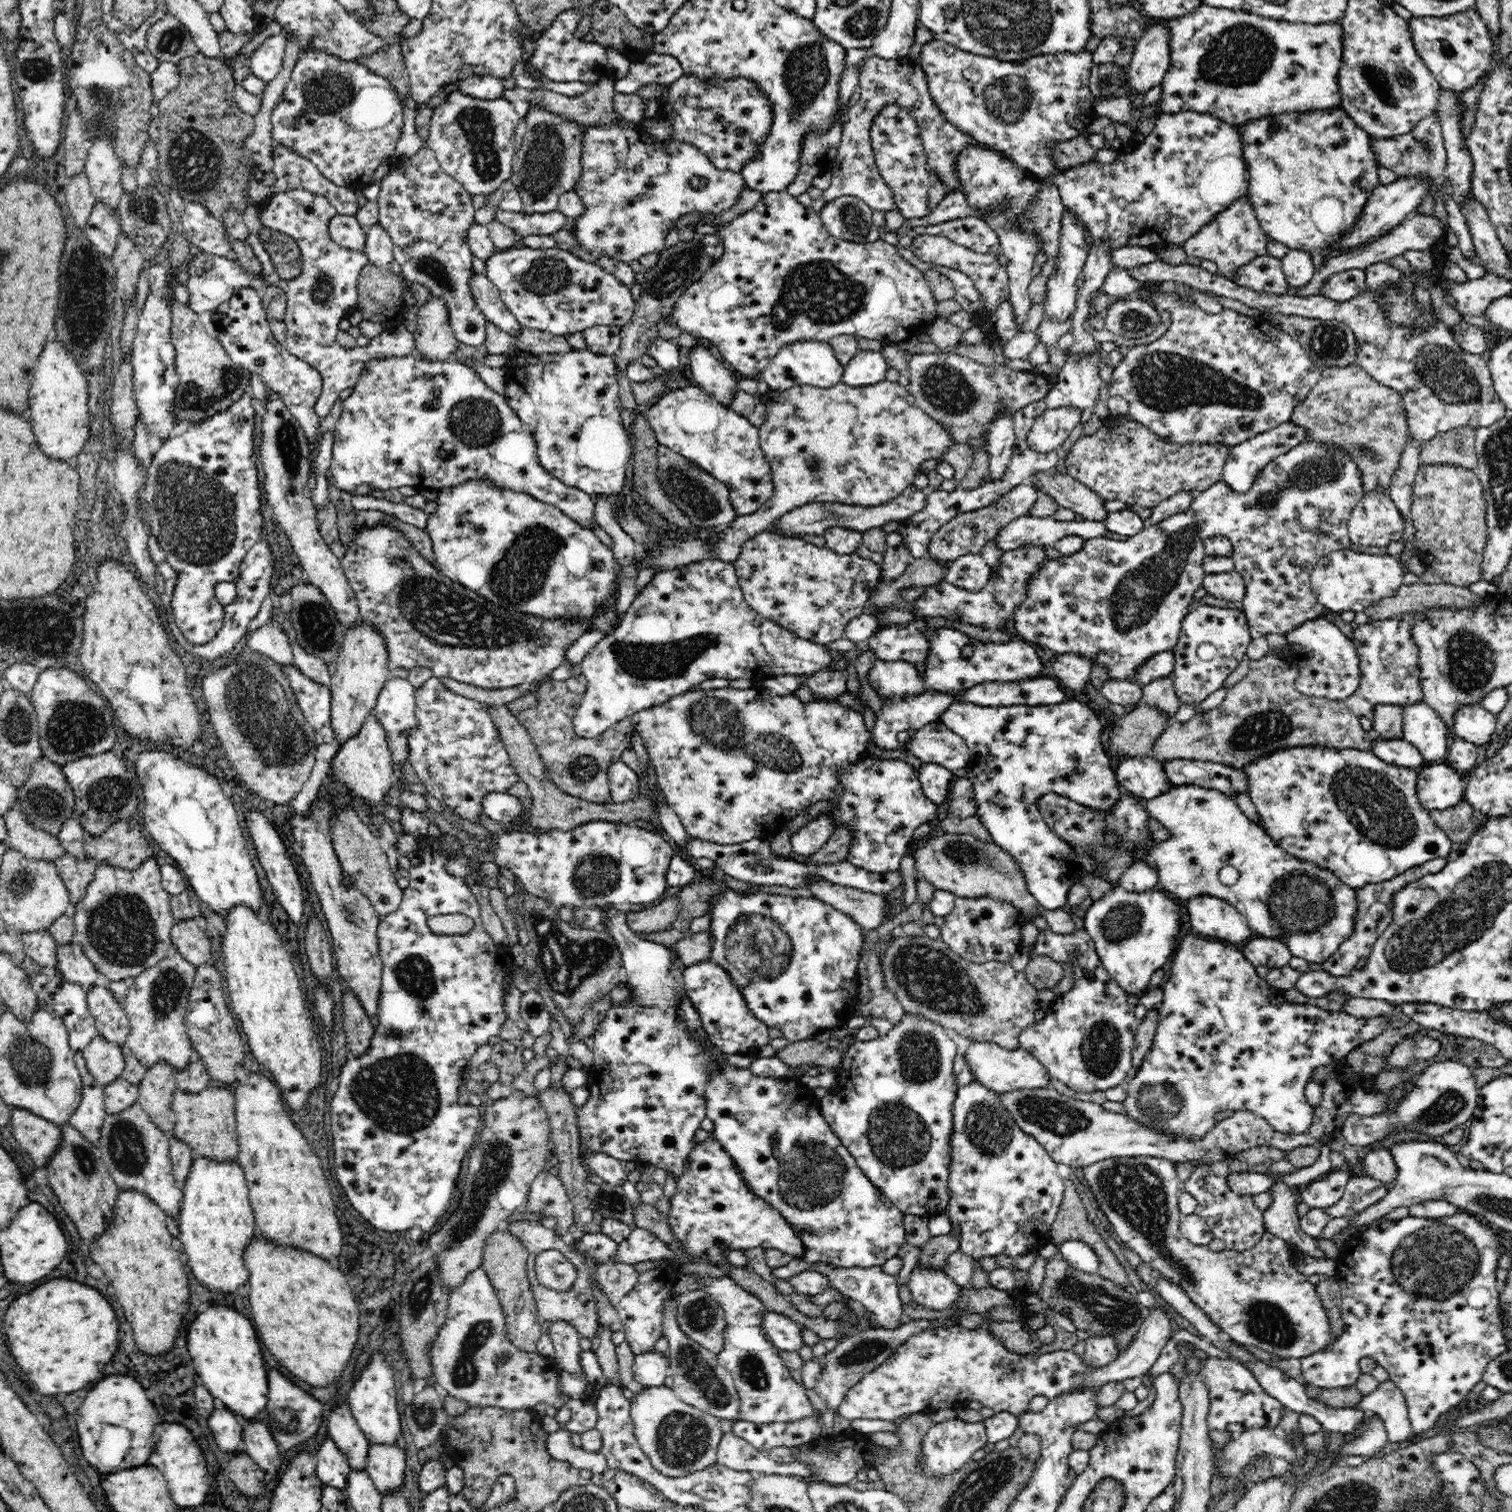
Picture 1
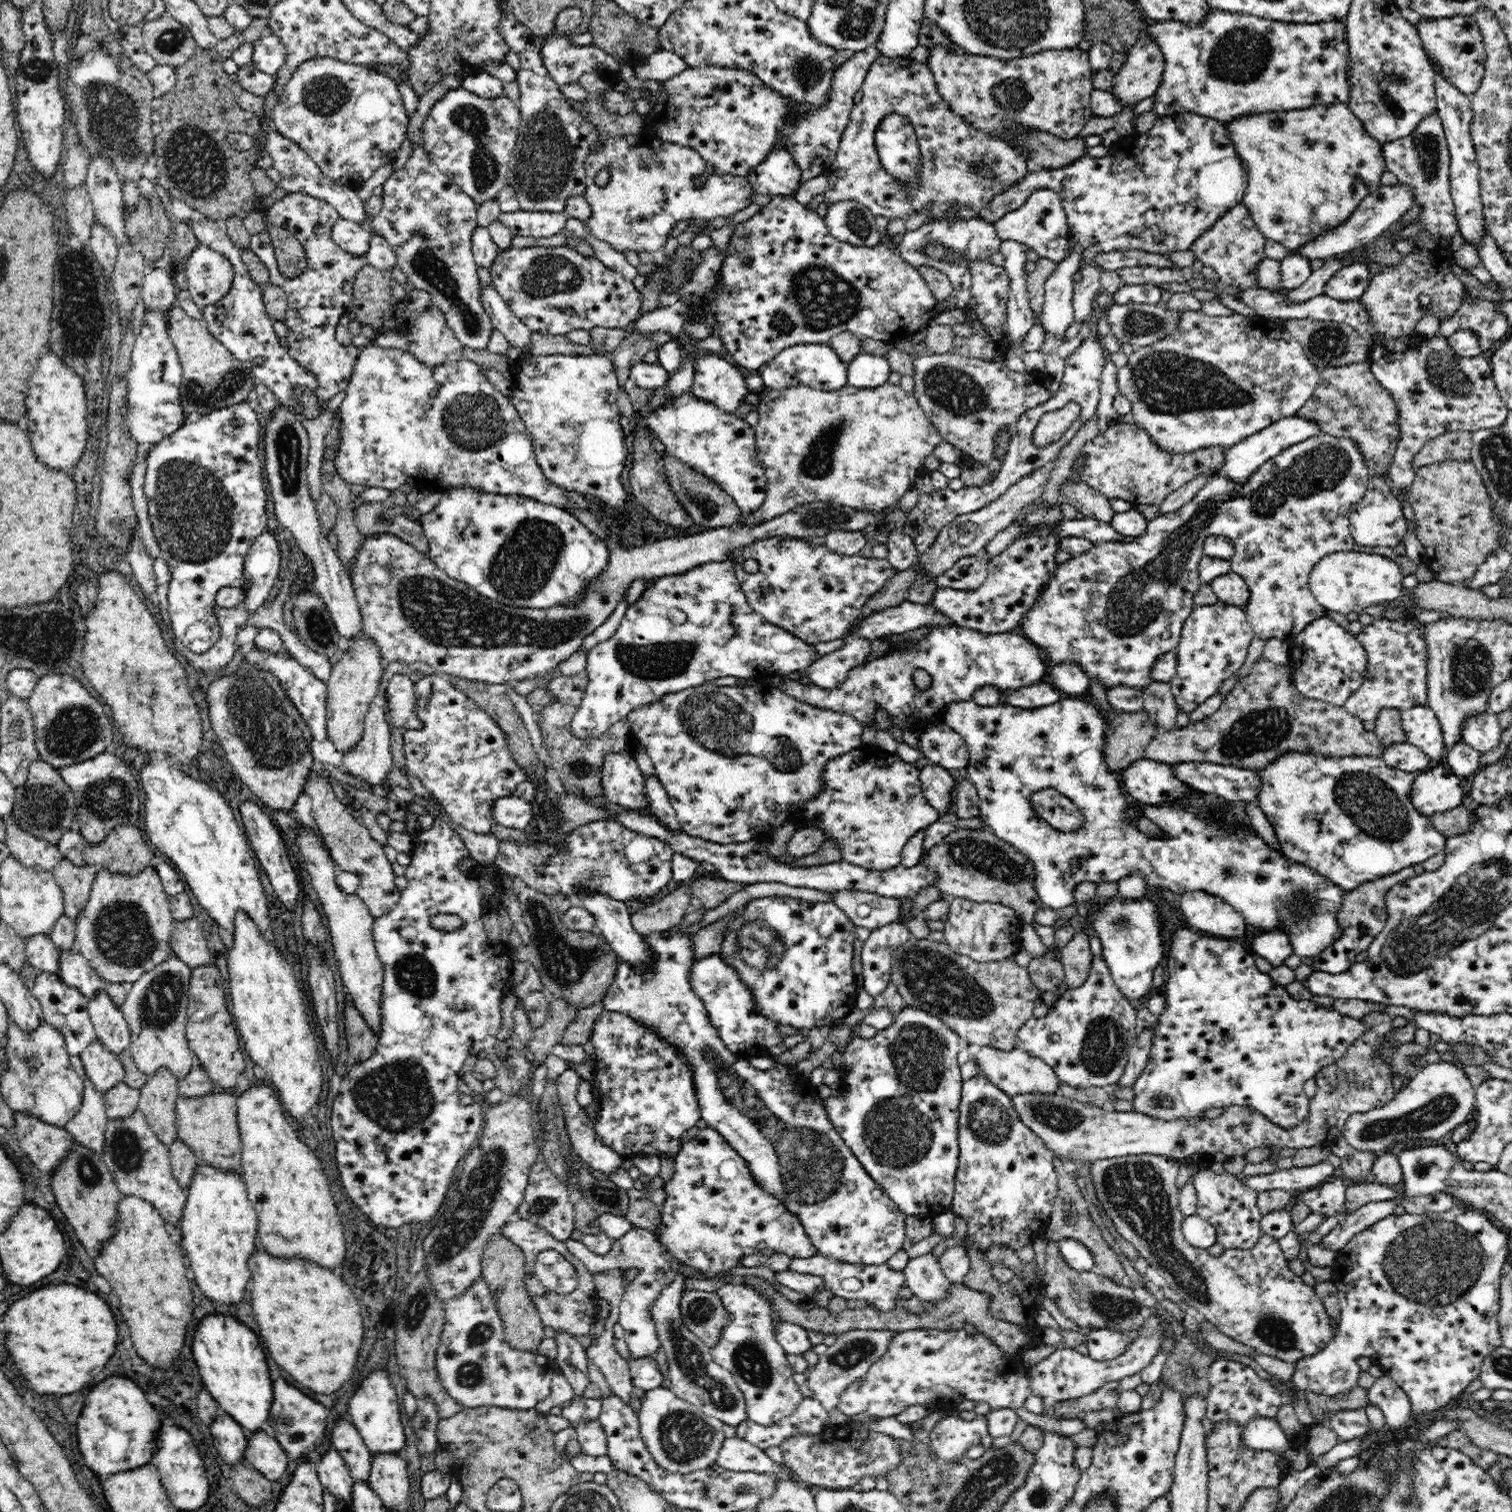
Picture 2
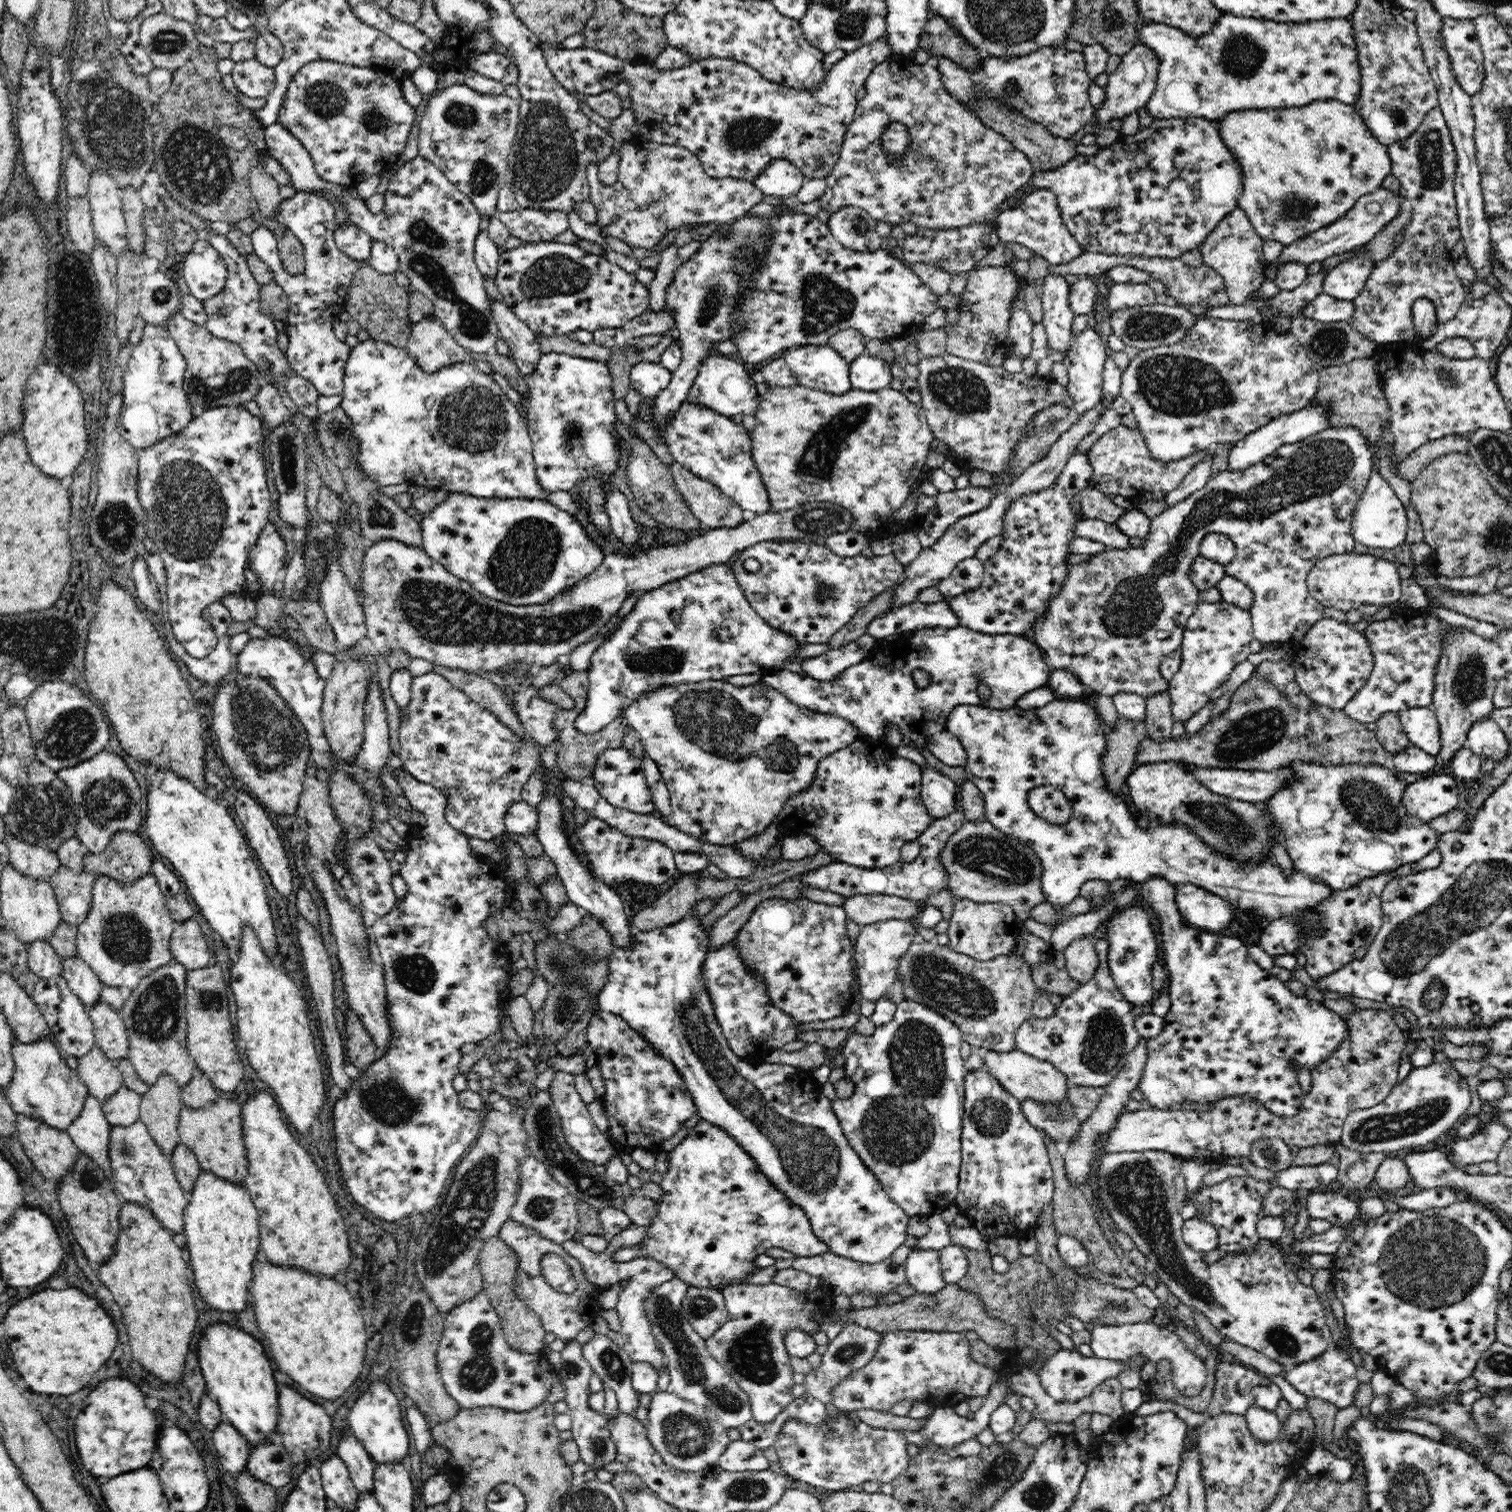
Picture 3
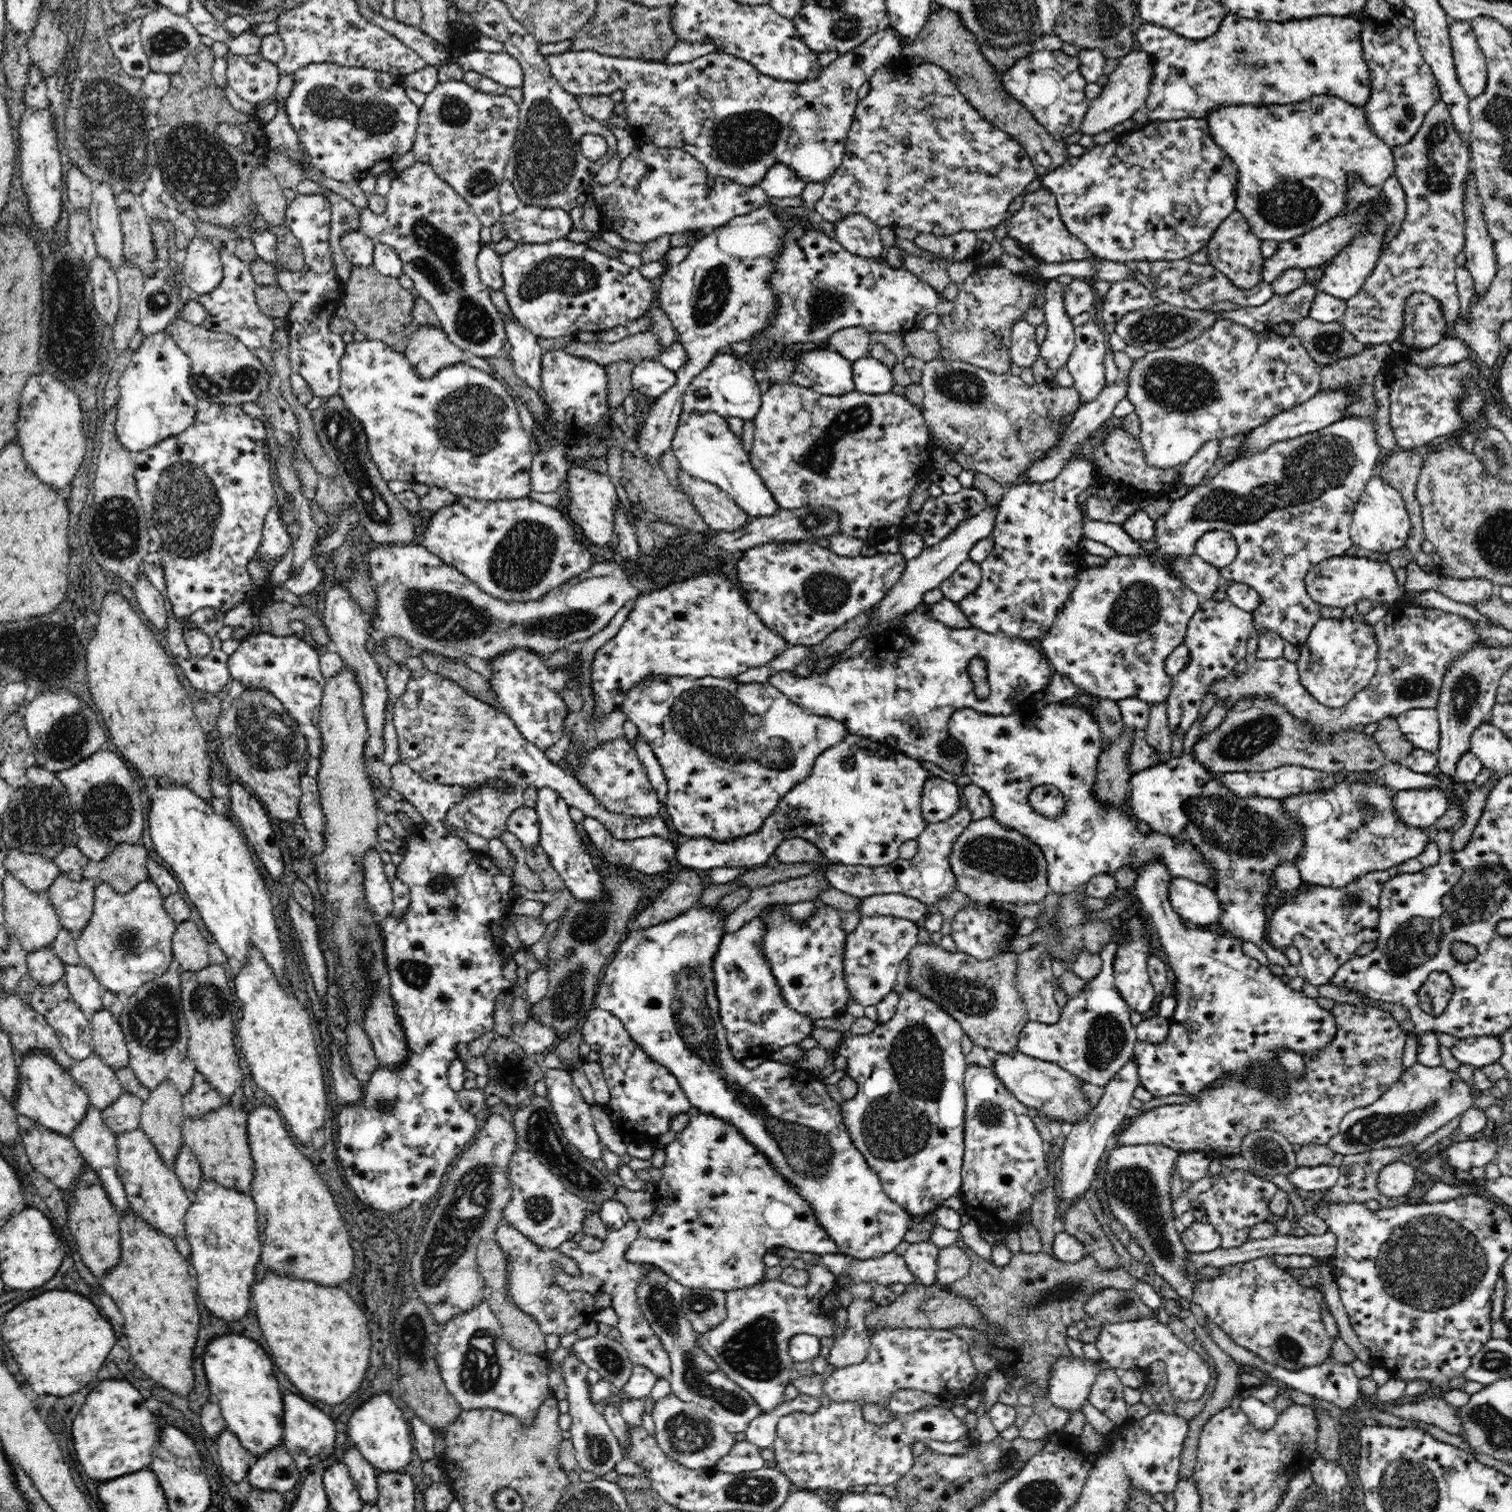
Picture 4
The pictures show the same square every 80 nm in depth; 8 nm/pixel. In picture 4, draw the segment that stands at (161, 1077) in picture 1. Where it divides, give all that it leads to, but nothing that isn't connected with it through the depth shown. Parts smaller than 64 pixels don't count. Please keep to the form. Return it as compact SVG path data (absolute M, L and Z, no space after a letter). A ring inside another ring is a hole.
M166 1079L156 1090L150 1091L150 1098L143 1102L140 1113L140 1128L150 1137L158 1155L170 1169L183 1145L185 1114L182 1098L183 1094L170 1079Z

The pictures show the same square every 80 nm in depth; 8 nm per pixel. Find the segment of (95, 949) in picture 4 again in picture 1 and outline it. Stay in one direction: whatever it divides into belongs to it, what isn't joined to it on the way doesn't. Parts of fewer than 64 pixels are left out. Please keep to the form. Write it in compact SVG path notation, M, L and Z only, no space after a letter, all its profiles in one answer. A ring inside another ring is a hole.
M153 857L149 859L142 862L138 870L131 871L108 863L98 865L85 895L75 904L73 942L80 943L82 951L94 963L96 969L112 982L124 980L127 976L136 978L143 970L158 964L173 951L171 928L177 920L171 911L171 894L161 885L157 861Z

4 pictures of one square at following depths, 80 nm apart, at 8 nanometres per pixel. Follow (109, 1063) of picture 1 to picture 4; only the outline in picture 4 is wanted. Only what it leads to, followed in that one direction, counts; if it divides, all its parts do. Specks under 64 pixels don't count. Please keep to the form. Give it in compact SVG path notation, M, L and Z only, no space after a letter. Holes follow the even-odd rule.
M96 1053L90 1054L85 1060L74 1062L68 1072L97 1109L110 1106L124 1092L115 1070L107 1066Z

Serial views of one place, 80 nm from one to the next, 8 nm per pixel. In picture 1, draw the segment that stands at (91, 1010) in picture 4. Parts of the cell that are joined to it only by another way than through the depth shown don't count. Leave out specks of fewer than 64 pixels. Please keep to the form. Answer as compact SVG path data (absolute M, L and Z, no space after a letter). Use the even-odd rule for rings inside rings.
M70 942L57 945L57 968L68 981L82 985L84 990L88 990L92 985L108 987L111 982L84 954L80 943Z

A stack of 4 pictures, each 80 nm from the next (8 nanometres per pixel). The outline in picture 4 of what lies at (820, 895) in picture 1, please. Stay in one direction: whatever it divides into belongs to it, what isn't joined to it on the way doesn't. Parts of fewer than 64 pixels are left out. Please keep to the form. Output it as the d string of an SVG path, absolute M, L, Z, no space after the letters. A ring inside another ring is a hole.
M903 894L874 895L861 899L857 906L861 918L866 916L895 916L909 921L926 918L929 906L917 898Z

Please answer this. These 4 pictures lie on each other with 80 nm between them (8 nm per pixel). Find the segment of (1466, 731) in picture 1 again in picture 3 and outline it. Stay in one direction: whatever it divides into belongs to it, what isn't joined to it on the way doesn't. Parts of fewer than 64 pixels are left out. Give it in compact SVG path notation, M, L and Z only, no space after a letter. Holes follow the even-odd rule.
M1490 716L1470 727L1463 747L1469 748L1482 760L1492 759L1498 762L1507 757L1509 740Z

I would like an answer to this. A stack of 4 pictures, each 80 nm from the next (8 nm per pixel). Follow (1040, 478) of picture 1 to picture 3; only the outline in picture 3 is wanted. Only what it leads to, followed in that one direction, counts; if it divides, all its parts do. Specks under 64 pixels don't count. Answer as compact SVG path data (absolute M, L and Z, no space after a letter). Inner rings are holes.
M1092 486L1083 488L1076 496L1081 503L1081 517L1114 524L1127 510L1117 506L1101 490Z

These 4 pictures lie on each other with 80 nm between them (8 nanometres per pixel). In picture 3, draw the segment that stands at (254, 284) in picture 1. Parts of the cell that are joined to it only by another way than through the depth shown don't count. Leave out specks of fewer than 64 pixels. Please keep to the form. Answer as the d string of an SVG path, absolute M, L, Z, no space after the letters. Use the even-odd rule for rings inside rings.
M199 238L183 259L183 272L191 295L204 301L222 292L228 278L224 259L204 238Z

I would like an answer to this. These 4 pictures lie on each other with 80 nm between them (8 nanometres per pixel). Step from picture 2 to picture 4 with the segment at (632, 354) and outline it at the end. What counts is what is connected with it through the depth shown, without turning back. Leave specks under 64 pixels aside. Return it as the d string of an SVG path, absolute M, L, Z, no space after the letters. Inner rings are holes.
M620 361L618 363L610 363L604 366L608 378L608 401L609 408L614 408L623 404L624 399L629 395L633 388L631 384L631 375L636 362Z

